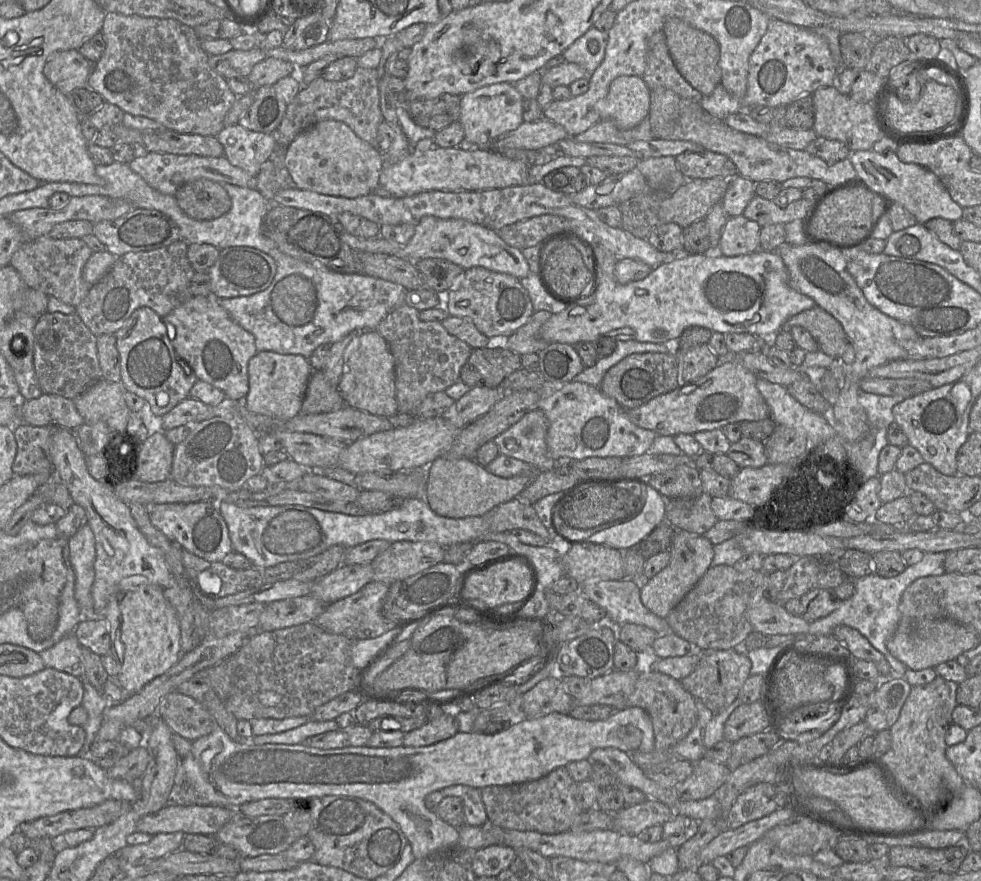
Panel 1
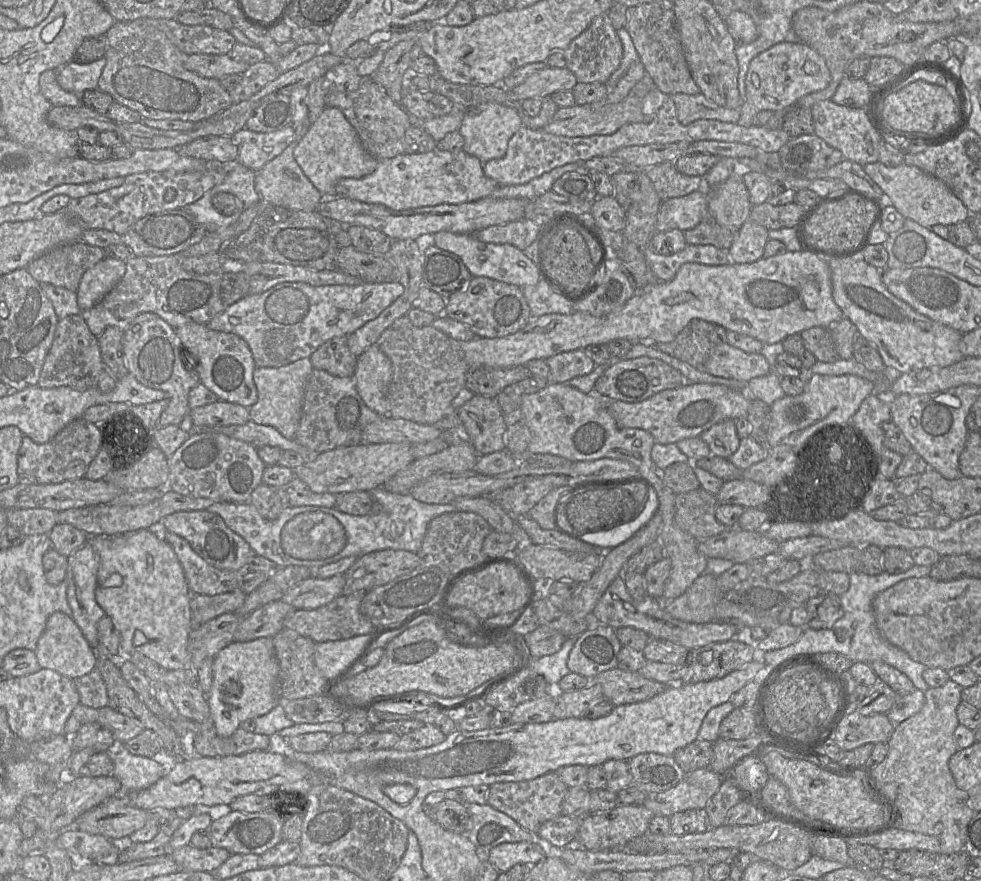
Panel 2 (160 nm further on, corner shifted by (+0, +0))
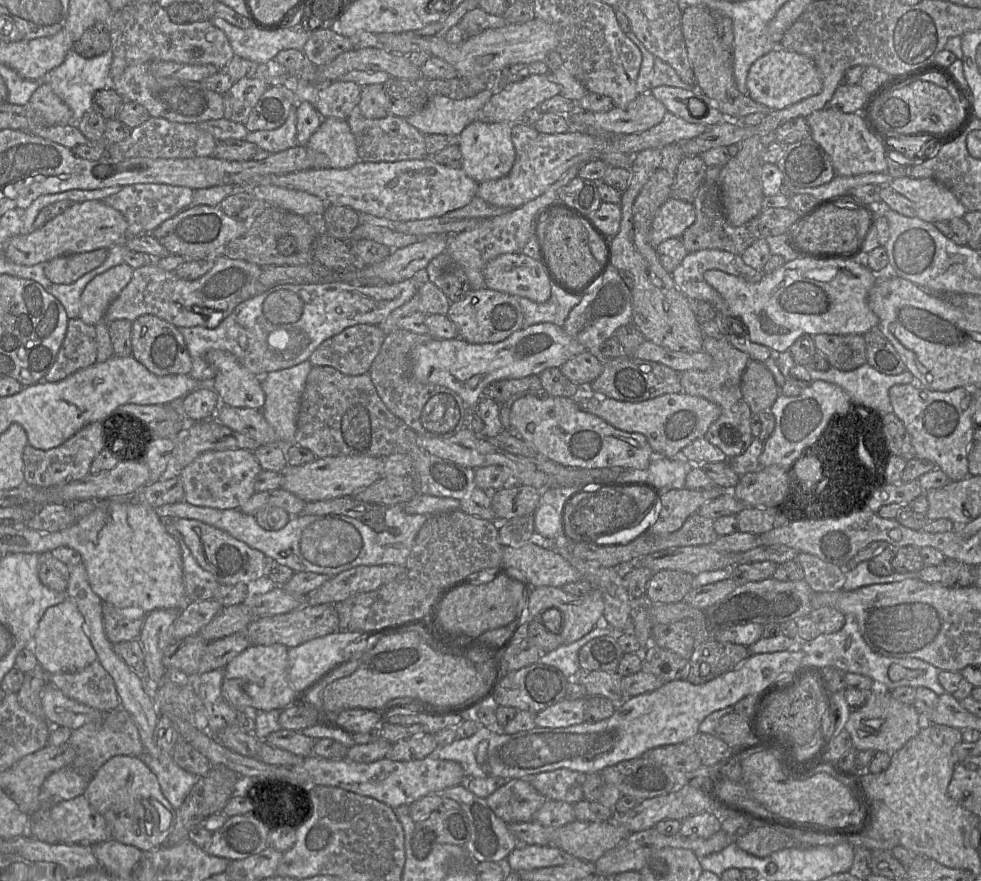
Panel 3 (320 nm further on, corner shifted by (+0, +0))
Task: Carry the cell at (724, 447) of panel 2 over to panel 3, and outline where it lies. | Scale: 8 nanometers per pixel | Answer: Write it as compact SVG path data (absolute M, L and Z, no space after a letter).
M708 336L704 337L702 351L712 357L713 363L705 371L679 372L682 392L702 397L721 408L720 417L709 427L704 437L722 450L728 459L731 459L743 454L754 439L750 427L752 411L741 392L742 374L750 357L745 352L736 349L727 340L717 340Z

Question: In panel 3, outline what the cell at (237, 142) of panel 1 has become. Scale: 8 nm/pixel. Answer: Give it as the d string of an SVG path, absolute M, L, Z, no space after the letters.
M296 106L292 107L287 120L279 128L249 131L244 140L271 154L295 147L298 145Z

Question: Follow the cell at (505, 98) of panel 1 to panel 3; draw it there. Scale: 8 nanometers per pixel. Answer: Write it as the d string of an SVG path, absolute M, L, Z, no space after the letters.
M473 121L459 134L462 170L476 181L496 180L509 174L515 161L515 148L511 139L512 124Z

